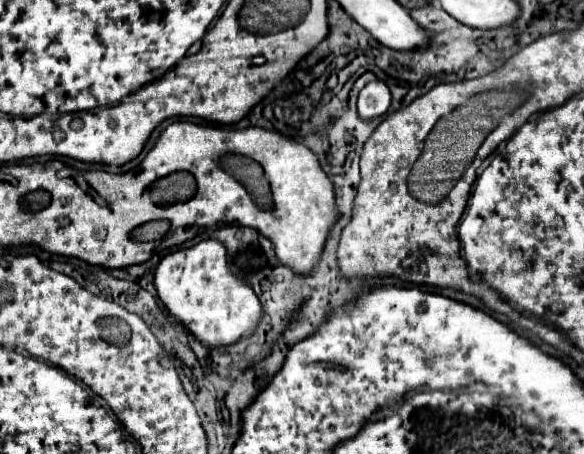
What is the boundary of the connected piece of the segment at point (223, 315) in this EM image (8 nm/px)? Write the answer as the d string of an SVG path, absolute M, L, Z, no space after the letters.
M203 240L191 248L181 248L175 250L171 254L167 254L157 270L155 270L155 288L159 298L163 300L163 304L167 306L167 310L181 320L181 324L197 338L201 340L205 346L209 348L217 348L217 346L229 346L239 342L239 338L243 334L249 334L261 320L263 312L261 312L261 302L255 296L255 292L251 290L249 284L245 284L243 278L235 276L229 272L229 264L227 264L227 252L225 246L217 240Z

